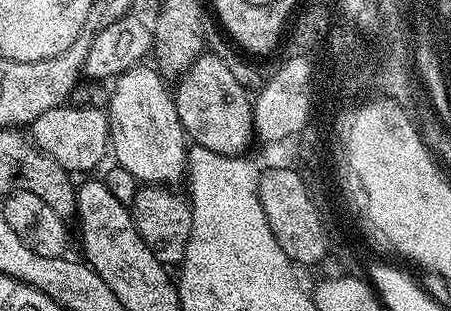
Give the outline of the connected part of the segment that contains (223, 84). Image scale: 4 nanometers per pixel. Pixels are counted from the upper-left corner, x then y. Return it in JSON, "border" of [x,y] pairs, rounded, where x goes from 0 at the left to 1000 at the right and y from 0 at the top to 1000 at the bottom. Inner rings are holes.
{"border":[[[452,174],[419,212],[408,244],[399,244],[384,283],[388,338],[392,341],[392,379],[401,379],[406,421],[430,460],[455,469],[455,482],[472,482],[481,495],[539,495],[554,469],[557,450],[568,447],[565,363],[561,357],[561,322],[550,286],[539,283],[525,254],[517,251],[508,212],[490,199],[490,186]]]}

